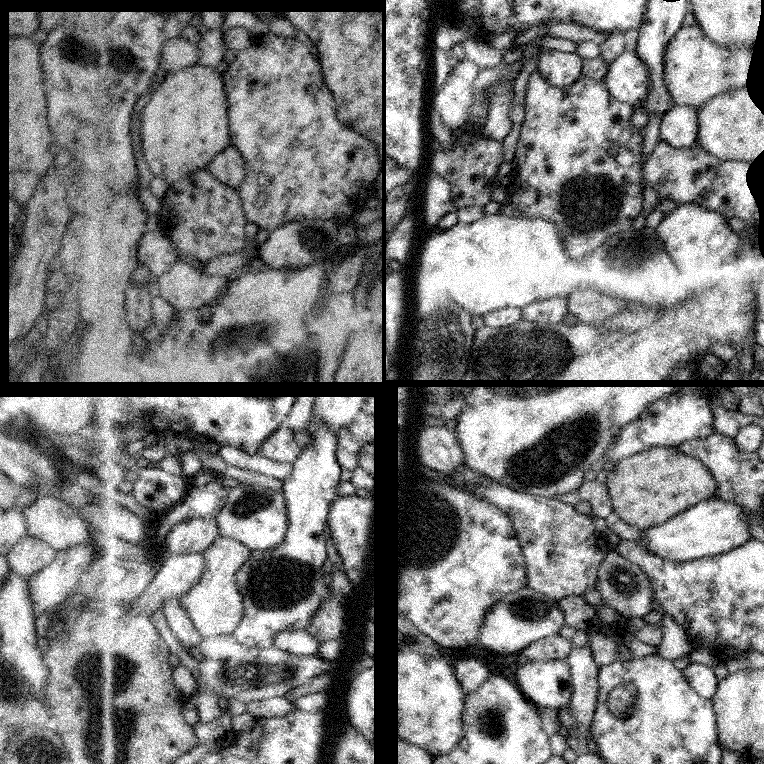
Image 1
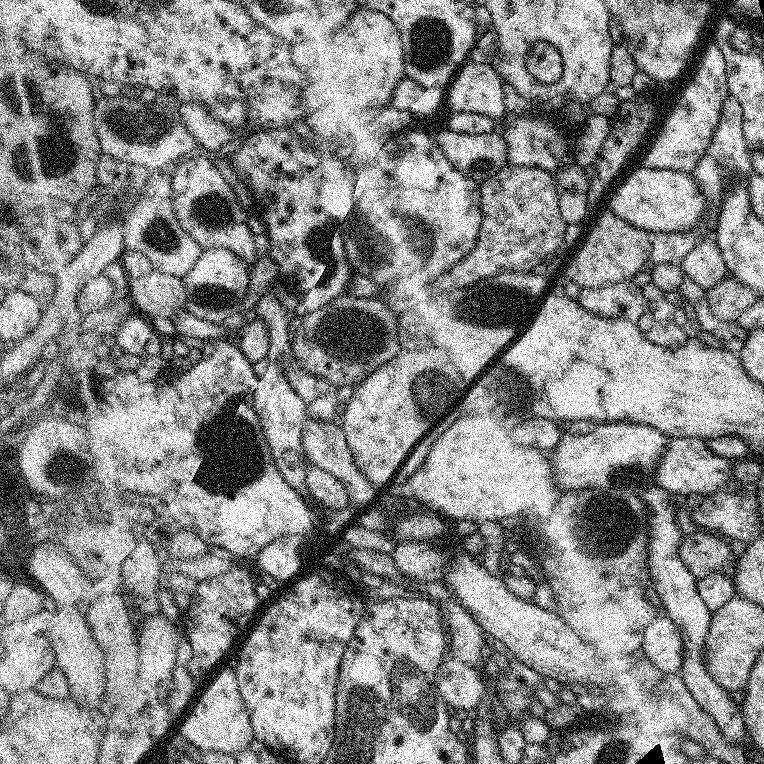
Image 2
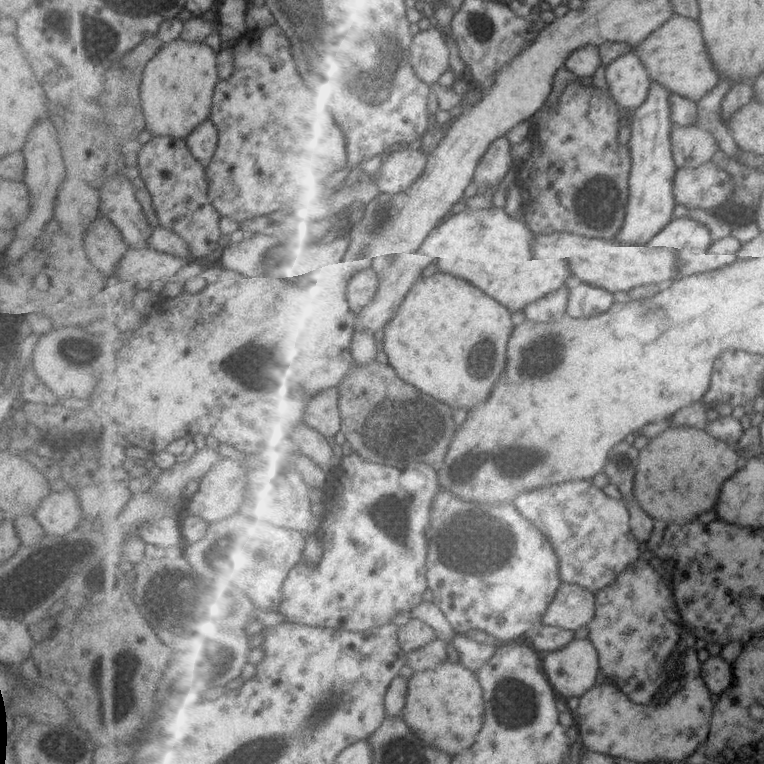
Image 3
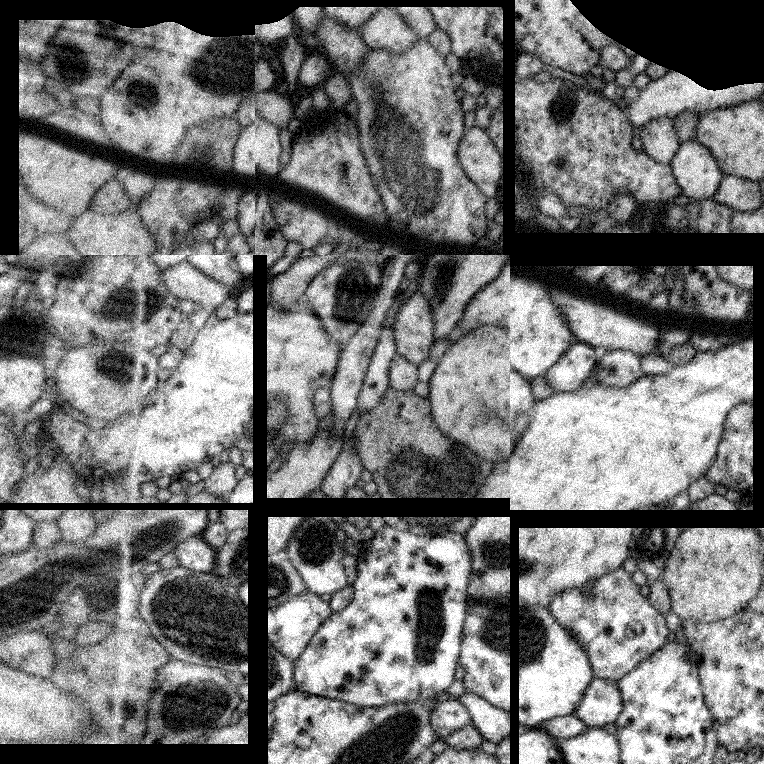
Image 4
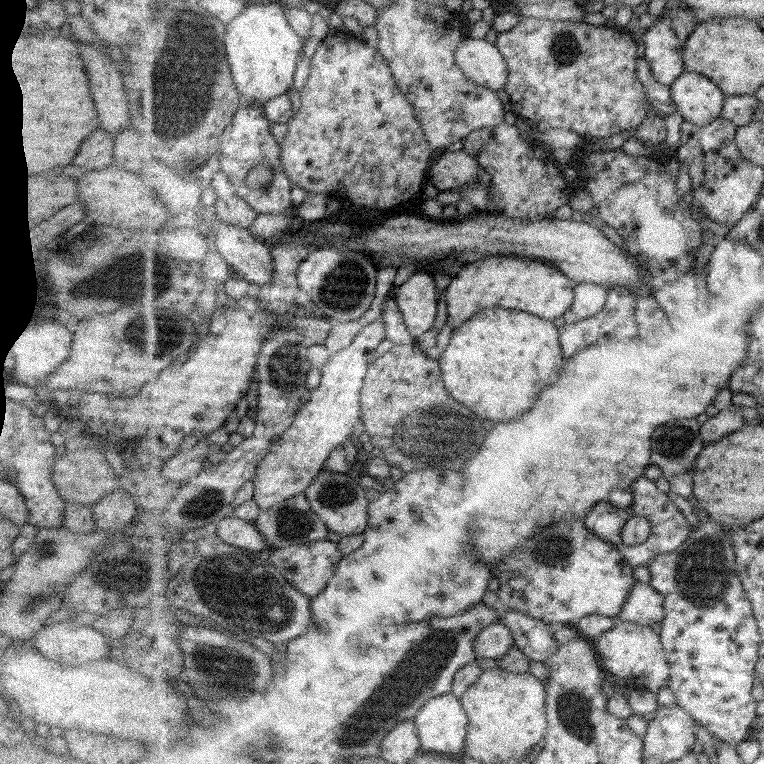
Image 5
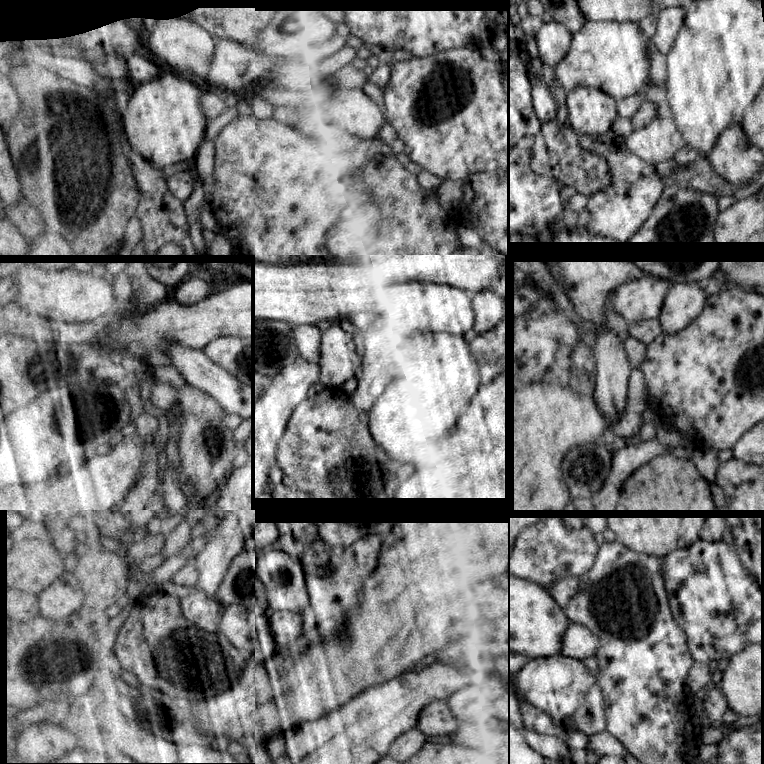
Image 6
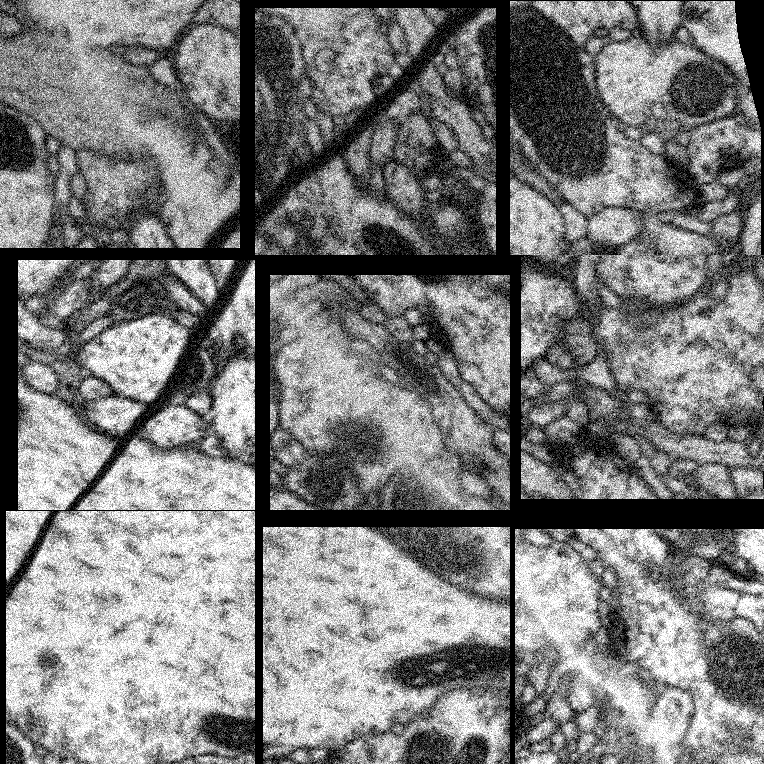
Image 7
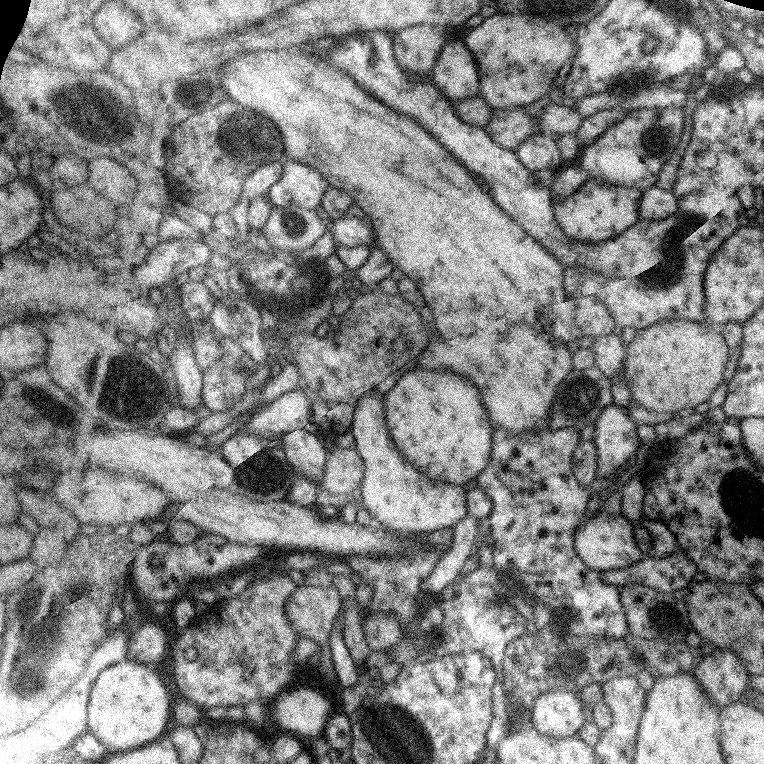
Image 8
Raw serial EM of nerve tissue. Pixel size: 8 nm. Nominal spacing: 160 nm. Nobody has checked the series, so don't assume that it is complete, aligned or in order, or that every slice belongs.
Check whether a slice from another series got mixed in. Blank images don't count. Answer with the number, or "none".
7

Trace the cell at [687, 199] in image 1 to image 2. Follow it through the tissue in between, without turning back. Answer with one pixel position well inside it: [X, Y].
[705, 553]

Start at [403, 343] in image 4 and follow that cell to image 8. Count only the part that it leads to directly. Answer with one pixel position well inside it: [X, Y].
[345, 471]

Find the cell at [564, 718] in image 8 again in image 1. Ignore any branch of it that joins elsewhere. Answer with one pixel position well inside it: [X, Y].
[630, 79]

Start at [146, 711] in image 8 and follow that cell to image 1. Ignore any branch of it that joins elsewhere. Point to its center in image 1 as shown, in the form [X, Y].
[186, 126]

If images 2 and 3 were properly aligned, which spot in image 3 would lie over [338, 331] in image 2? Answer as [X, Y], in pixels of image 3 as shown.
[394, 437]

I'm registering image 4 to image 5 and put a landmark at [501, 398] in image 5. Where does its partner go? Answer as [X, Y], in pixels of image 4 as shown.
[497, 436]

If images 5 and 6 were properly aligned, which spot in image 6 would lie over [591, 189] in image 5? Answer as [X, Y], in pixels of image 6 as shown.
[491, 226]

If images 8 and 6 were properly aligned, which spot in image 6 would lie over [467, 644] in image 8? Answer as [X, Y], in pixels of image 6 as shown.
[489, 195]

